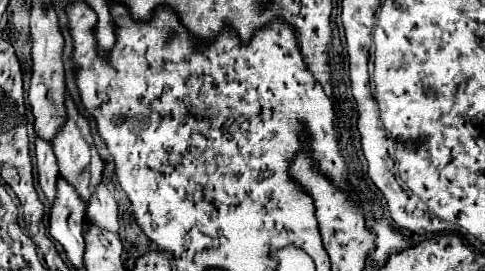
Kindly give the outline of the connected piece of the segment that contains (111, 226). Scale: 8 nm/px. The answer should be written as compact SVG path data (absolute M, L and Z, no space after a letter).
M99 184L99 190L95 190L95 198L87 202L87 218L103 230L117 232L117 202L105 184Z

